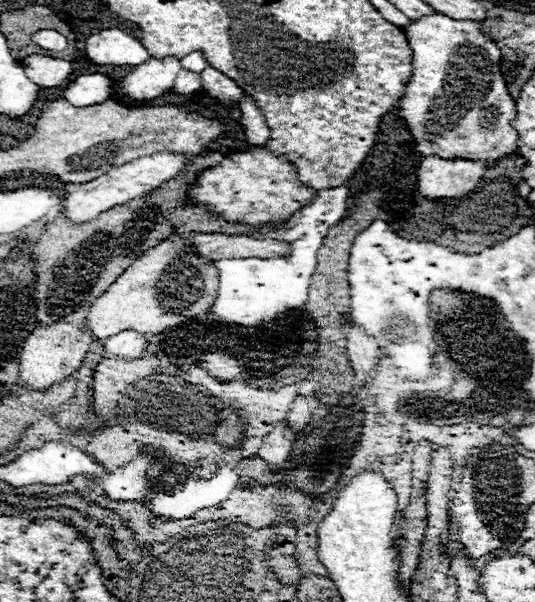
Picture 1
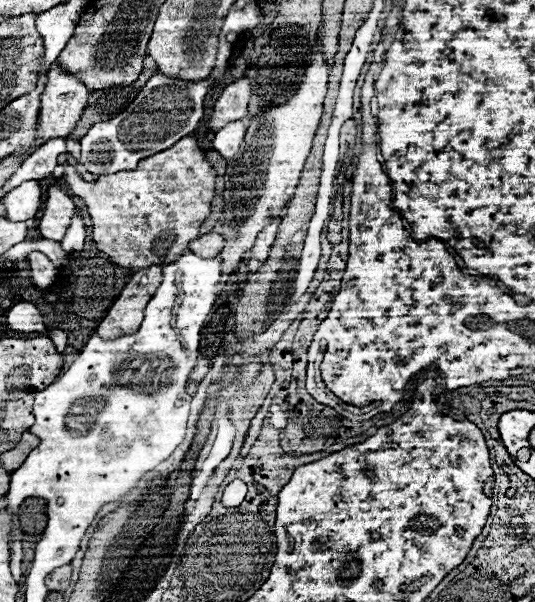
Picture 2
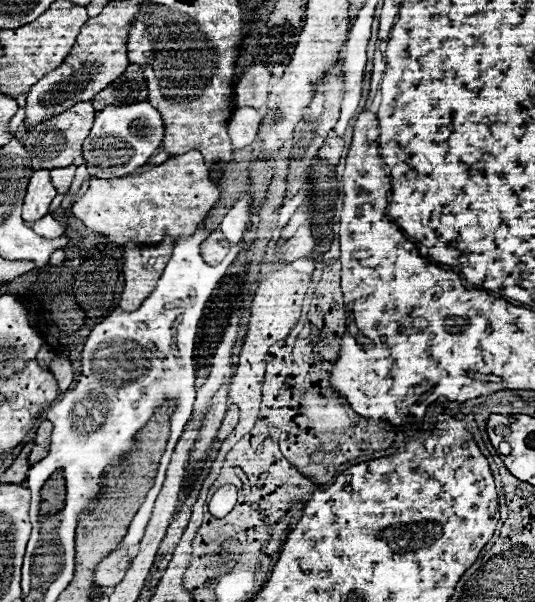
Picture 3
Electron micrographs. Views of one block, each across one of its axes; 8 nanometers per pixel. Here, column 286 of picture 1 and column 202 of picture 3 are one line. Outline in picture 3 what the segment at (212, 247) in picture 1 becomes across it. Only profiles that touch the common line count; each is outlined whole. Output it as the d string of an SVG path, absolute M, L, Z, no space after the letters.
M214 230L204 242L202 242L202 256L208 264L216 264L220 262L228 252L228 242L224 238L222 232Z

